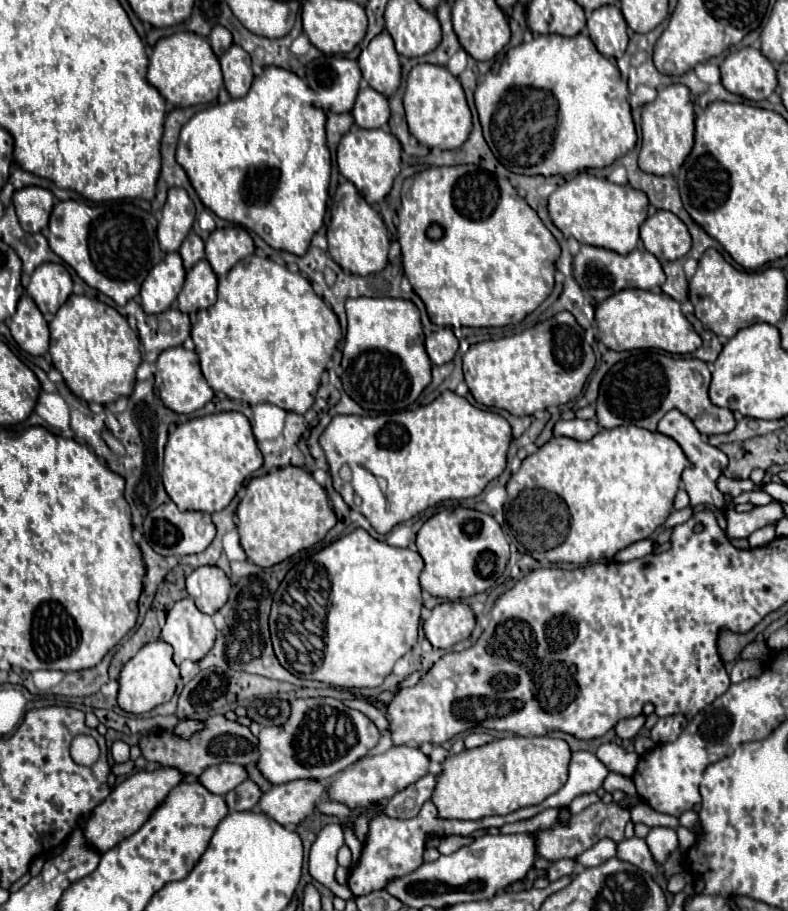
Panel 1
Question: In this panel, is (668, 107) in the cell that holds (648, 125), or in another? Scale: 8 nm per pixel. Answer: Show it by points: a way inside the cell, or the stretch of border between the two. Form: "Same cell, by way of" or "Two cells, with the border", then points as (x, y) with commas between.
Same cell, by way of (654, 109)

